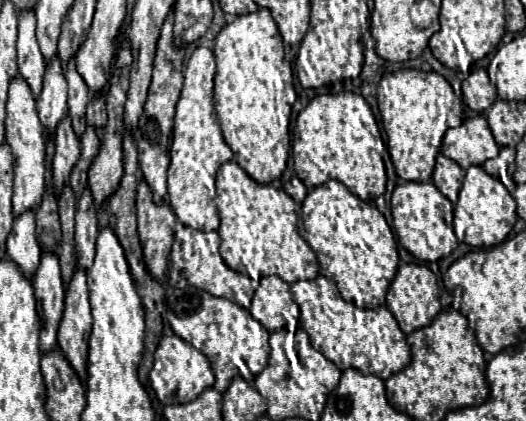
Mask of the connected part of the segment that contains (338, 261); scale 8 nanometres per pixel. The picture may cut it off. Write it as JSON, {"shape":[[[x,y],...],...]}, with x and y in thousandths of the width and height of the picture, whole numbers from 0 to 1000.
{"shape":[[[622,430],[580,468],[572,518],[580,544],[574,561],[606,615],[610,653],[641,672],[648,705],[679,729],[728,724],[759,606],[751,563],[721,496],[686,477],[652,435]]]}

